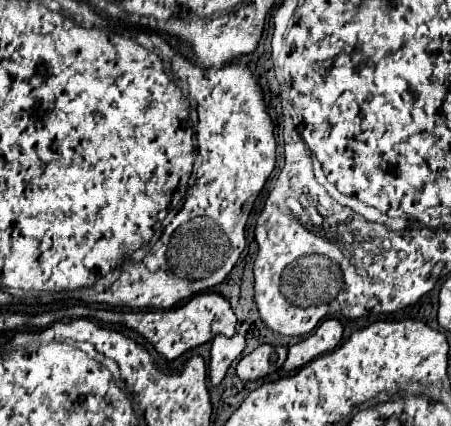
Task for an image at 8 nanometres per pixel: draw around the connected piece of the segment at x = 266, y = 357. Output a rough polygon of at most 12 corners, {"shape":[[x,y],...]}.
{"shape":[[261,344],[237,364],[241,380],[283,366],[285,346]]}

